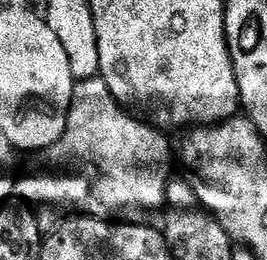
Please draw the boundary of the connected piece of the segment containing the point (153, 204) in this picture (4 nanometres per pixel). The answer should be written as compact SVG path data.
M87 78L77 82L72 93L72 103L68 113L66 132L51 146L43 151L42 158L48 163L37 174L28 174L19 179L18 194L25 203L33 207L61 206L64 212L75 212L80 216L91 216L105 220L115 220L142 226L163 227L166 222L166 192L170 181L168 174L167 133L147 121L139 122L127 114L125 107L106 88L103 78Z

